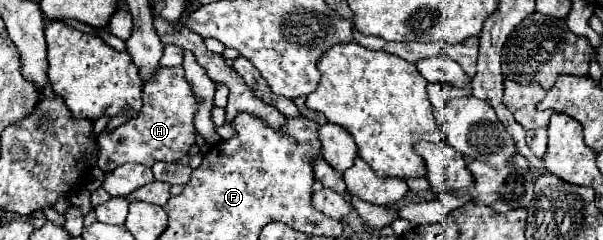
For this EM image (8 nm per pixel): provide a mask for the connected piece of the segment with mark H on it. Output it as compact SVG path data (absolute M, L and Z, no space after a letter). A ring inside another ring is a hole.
M158 68L144 84L142 94L142 110L136 118L118 126L116 130L104 130L96 142L100 144L98 152L98 168L104 172L112 172L114 168L126 162L138 162L144 166L152 166L154 162L178 162L182 160L190 146L196 142L194 114L200 106L200 98L192 92L190 82L184 78L184 68Z

